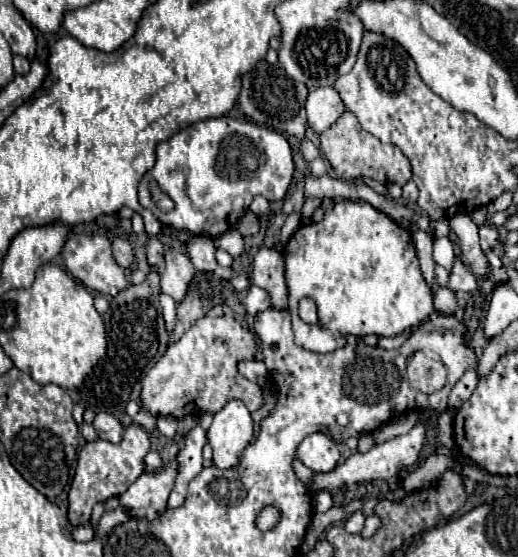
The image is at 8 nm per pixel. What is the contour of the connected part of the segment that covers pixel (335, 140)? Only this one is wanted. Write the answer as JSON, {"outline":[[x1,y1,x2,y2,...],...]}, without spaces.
{"outline":[[343,113,327,131,321,136,321,151,325,158,331,164,332,169,337,171,339,179,345,181,355,181,361,175,373,177,381,183,399,183,405,185,411,179,411,163,409,159,403,155,403,151,399,147,393,147,389,143,381,143,377,137,369,135,359,121,355,119,355,115,351,113]]}

